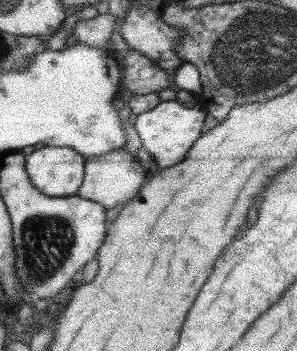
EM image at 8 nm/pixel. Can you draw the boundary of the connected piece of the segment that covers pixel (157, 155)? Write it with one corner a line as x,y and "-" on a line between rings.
177,99
164,100
152,107
152,110
137,114
133,127
141,138
142,147
150,152
160,170
175,166
185,158
188,150
200,139
206,115
207,112
202,106
186,108

